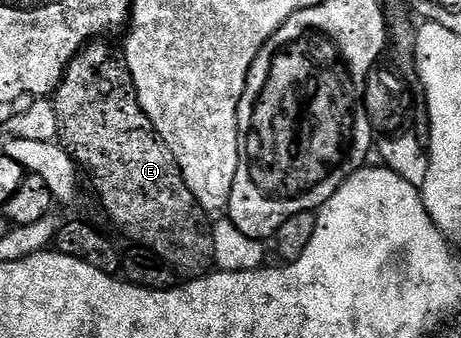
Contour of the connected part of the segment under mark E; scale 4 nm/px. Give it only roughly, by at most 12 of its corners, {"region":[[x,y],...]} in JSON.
{"region":[[94,40],[51,101],[106,216],[174,268],[215,266],[207,211]]}

